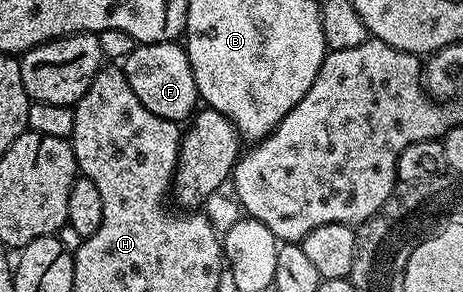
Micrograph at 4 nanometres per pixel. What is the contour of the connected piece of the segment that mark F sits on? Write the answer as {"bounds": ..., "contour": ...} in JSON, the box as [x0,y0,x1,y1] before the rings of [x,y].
{"bounds":[122,41,198,124],"contour":[[[179,41],[137,45],[136,50],[123,59],[122,69],[130,88],[134,88],[134,96],[138,96],[138,100],[142,100],[142,104],[146,104],[154,116],[162,116],[177,124],[191,119],[198,106],[196,81],[188,51]]]}

